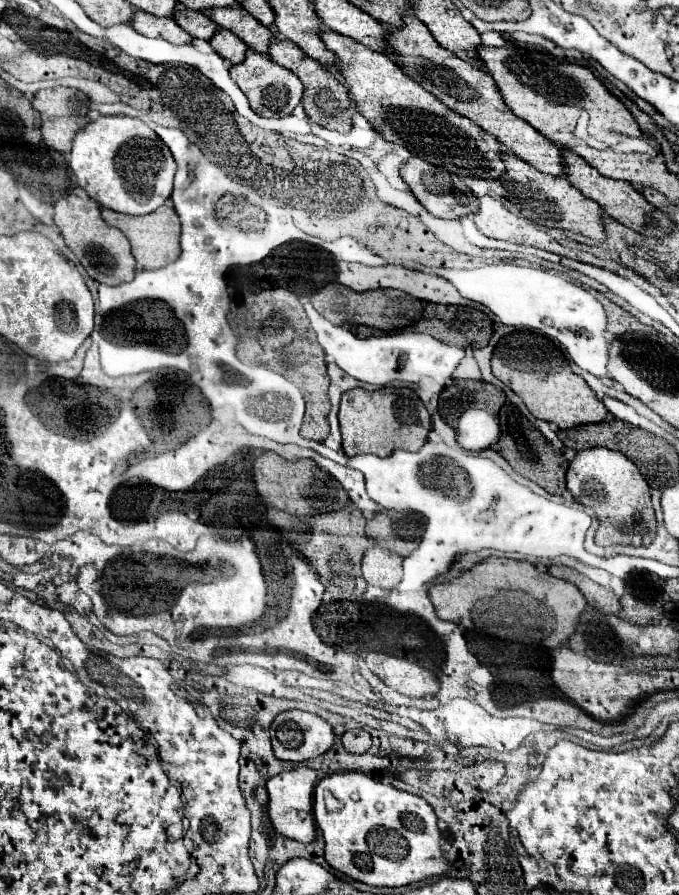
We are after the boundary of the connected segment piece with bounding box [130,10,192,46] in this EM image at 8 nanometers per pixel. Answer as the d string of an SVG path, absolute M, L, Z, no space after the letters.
M136 10L136 20L130 22L132 28L148 38L164 38L172 44L190 44L192 36L188 32L184 32L172 18L158 18L154 14Z

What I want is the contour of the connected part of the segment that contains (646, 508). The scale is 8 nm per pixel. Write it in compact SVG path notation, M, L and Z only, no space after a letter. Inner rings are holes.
M608 448L582 450L570 462L566 482L572 496L580 504L592 508L600 520L596 544L648 546L656 538L656 518L650 502L650 488L640 470L624 454L612 452Z

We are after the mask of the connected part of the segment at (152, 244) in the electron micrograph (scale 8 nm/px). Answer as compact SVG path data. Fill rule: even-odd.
M162 206L148 216L124 216L120 212L102 208L102 218L110 226L114 226L122 234L126 234L126 238L132 244L132 254L138 262L138 268L142 268L142 270L162 268L180 256L180 220L172 206Z

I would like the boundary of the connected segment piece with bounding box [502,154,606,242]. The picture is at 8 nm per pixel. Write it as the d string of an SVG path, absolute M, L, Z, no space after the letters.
M504 154L504 164L506 164L506 174L504 174L502 186L506 186L510 194L508 200L516 204L526 218L548 228L570 230L574 234L588 236L596 242L606 242L606 232L602 224L602 208L594 200L584 198L584 194L578 188L574 188L566 178L544 174L514 154Z

